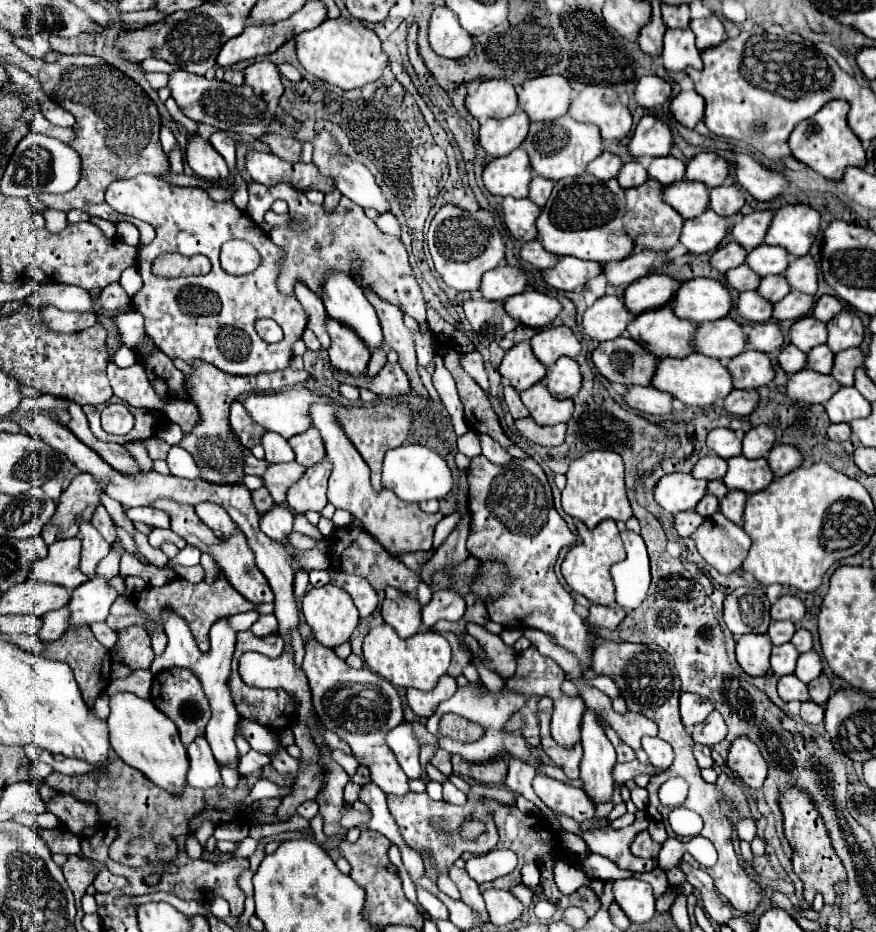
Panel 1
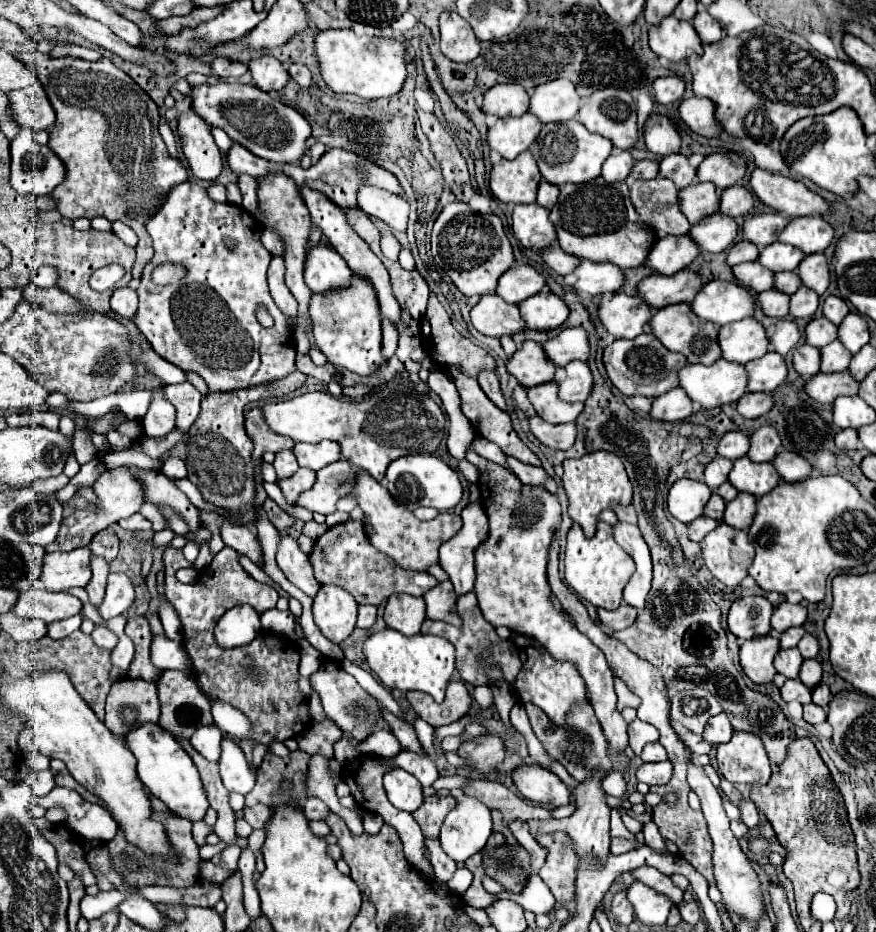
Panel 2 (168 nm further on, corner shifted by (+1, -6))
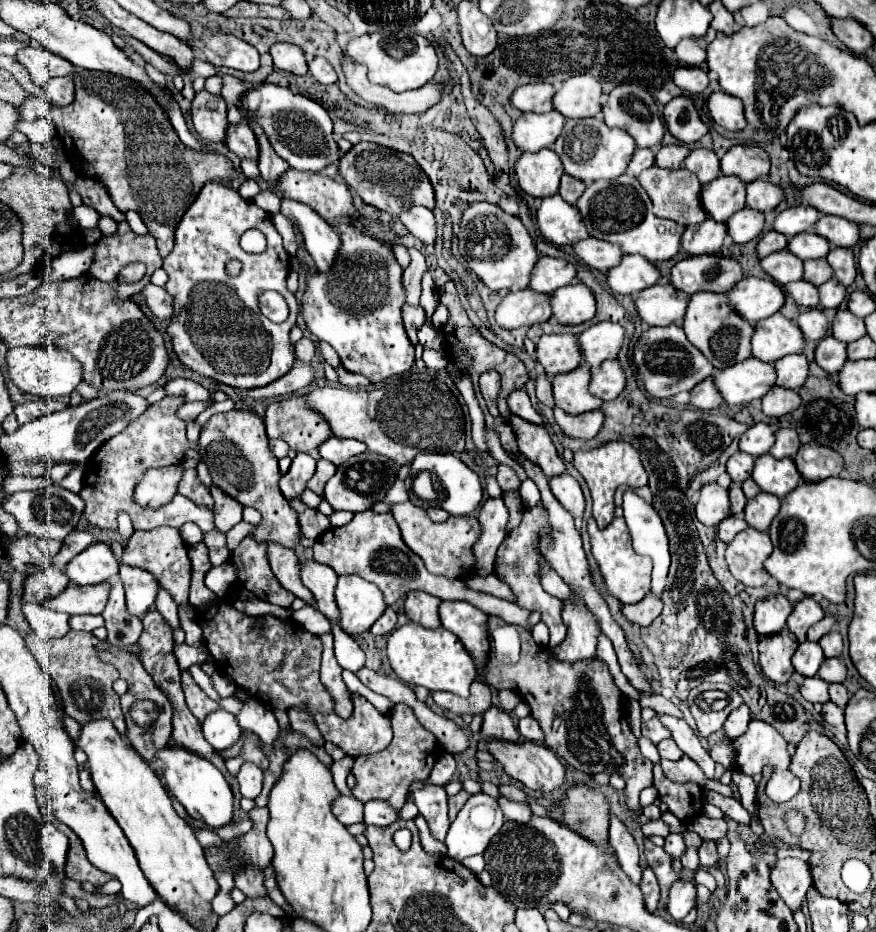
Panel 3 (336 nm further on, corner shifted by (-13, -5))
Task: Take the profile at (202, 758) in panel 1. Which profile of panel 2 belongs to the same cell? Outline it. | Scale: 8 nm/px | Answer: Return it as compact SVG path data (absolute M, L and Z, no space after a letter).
M204 725L194 731L190 737L190 743L194 749L206 757L208 761L218 761L220 759L220 741L222 741L222 731L216 725Z

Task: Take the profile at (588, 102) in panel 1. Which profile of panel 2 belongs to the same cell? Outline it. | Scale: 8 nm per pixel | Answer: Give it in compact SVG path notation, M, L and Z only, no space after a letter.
M606 87L592 93L580 107L578 121L586 129L614 141L618 149L632 149L638 141L636 103L624 89Z

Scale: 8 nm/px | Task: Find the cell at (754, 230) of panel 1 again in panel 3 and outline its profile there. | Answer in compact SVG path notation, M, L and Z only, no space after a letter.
M794 206L794 208L786 208L776 216L776 220L772 222L772 230L784 234L786 238L792 238L800 232L810 232L816 220L818 220L816 208Z

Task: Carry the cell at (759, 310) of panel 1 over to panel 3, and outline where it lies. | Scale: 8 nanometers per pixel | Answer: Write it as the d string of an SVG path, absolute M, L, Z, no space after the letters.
M806 280L786 284L784 290L788 296L794 298L794 302L798 306L804 306L804 308L816 308L818 306L818 288Z

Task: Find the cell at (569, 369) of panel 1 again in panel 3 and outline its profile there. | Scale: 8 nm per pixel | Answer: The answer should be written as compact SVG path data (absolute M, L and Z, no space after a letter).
M606 360L590 378L590 394L600 400L614 400L624 390L624 372L618 360Z

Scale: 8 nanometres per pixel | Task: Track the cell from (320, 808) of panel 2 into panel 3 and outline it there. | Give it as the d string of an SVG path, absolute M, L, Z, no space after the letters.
M338 796L334 802L332 802L332 814L344 824L356 824L356 822L362 822L362 802L356 800L356 798L350 798L350 796Z

